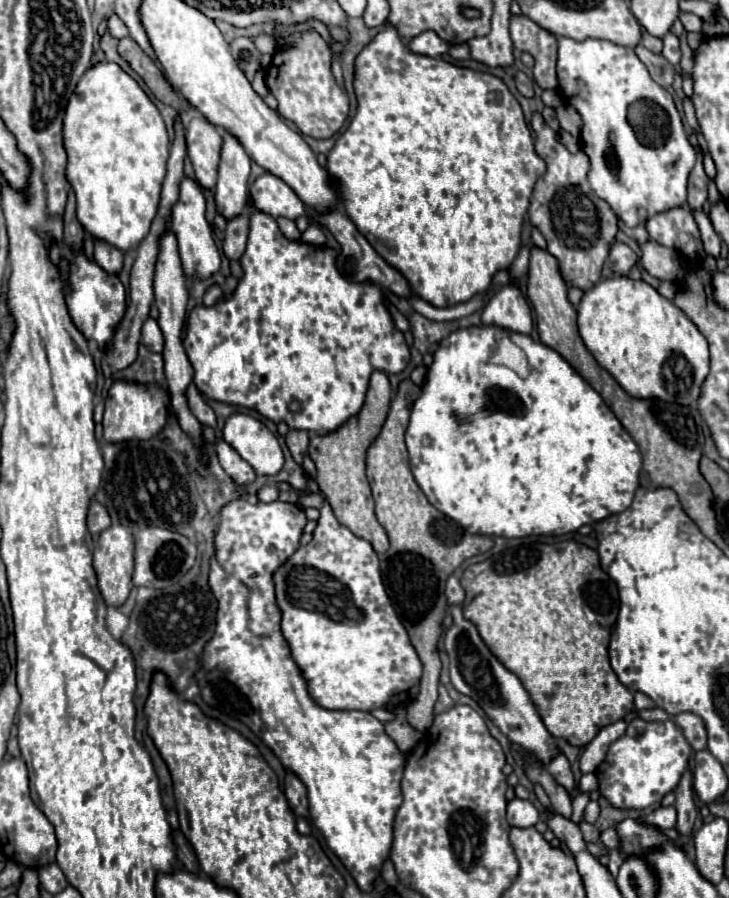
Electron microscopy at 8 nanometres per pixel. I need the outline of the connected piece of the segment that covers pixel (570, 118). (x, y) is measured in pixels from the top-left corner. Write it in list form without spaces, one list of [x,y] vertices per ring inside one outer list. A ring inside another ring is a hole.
[[[561,104],[557,108],[557,120],[561,124],[563,130],[567,130],[571,136],[579,138],[579,132],[581,132],[581,116],[577,114],[577,110],[569,104]]]

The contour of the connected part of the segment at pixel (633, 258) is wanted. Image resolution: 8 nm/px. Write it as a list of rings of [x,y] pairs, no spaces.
[[[613,242],[609,252],[609,266],[615,276],[627,276],[629,270],[639,262],[639,256],[623,242]]]

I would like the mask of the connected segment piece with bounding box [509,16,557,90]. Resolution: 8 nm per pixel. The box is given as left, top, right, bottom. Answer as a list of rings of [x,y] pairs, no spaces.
[[[511,16],[511,40],[521,52],[529,52],[535,62],[535,80],[541,88],[557,86],[557,40],[527,16]]]

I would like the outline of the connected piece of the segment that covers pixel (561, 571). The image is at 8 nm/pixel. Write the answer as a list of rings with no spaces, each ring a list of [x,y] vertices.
[[[529,540],[471,564],[463,572],[461,586],[465,590],[463,616],[477,626],[481,638],[503,666],[521,680],[555,738],[565,738],[573,746],[587,746],[601,728],[625,718],[633,710],[633,694],[615,676],[607,654],[611,630],[619,614],[619,594],[615,582],[601,570],[595,550],[575,540],[557,544]]]

